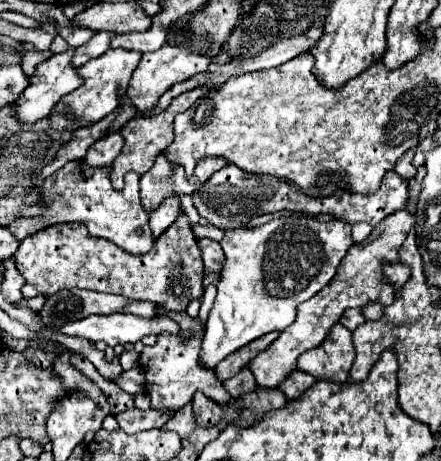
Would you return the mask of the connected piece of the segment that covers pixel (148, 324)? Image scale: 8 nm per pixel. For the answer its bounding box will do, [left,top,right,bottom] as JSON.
[60,314,180,348]

